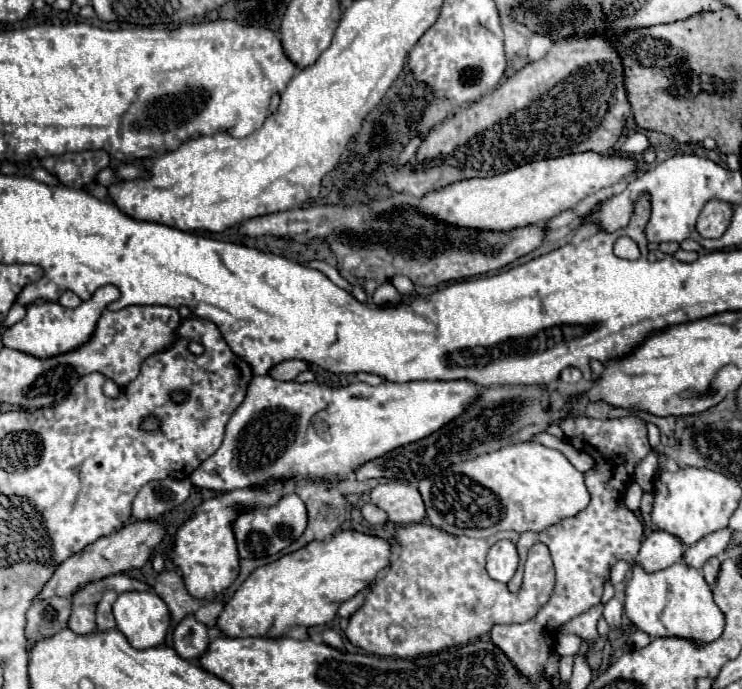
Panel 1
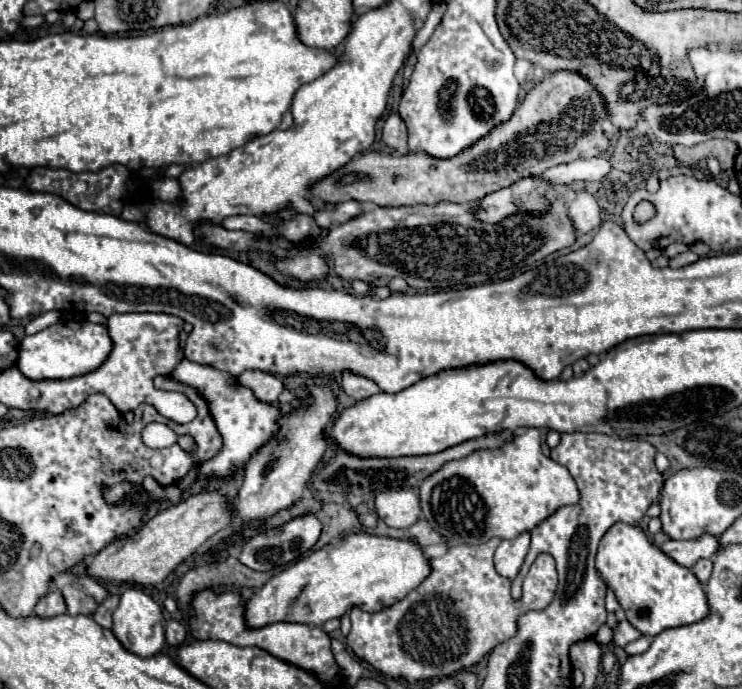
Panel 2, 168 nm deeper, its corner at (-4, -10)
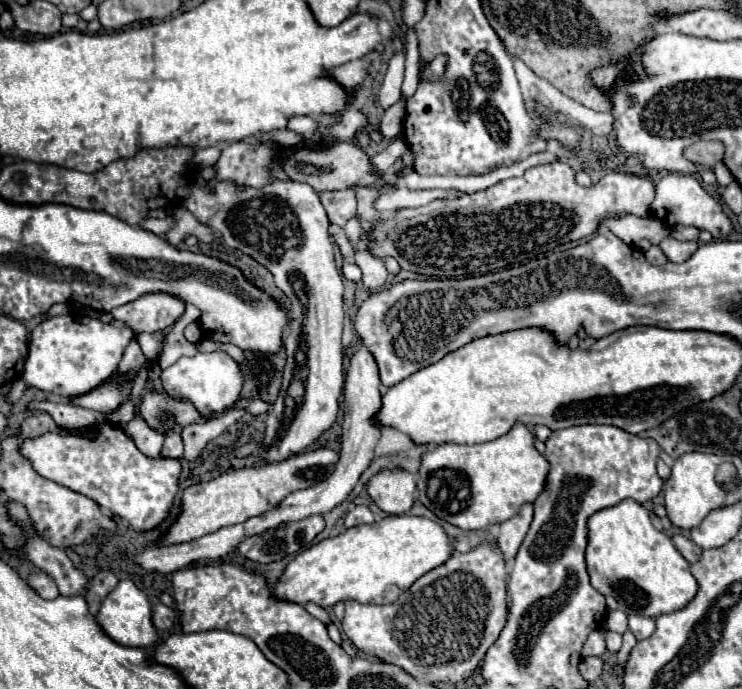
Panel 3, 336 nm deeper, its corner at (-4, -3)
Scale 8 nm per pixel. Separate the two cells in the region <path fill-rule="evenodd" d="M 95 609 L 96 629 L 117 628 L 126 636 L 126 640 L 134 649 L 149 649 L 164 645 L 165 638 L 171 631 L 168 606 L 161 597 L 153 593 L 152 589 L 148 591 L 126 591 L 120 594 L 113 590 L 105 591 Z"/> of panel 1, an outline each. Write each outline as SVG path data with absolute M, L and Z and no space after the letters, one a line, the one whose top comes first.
M152 589L120 593L114 602L113 615L116 628L126 636L126 640L134 649L149 649L164 645L165 638L171 631L168 606L161 597L153 593Z
M105 591L100 598L100 602L95 607L95 622L97 630L110 630L116 628L116 621L113 615L114 602L118 597L118 592Z

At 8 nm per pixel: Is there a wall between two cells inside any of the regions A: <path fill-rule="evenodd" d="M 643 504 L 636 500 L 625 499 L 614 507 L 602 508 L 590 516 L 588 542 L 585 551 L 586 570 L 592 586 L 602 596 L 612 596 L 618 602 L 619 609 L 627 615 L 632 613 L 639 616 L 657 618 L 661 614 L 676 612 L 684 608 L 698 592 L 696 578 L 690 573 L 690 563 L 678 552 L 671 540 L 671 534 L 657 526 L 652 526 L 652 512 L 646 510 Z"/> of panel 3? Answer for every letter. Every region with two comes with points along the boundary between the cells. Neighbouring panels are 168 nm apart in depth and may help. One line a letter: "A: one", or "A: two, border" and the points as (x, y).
A: one

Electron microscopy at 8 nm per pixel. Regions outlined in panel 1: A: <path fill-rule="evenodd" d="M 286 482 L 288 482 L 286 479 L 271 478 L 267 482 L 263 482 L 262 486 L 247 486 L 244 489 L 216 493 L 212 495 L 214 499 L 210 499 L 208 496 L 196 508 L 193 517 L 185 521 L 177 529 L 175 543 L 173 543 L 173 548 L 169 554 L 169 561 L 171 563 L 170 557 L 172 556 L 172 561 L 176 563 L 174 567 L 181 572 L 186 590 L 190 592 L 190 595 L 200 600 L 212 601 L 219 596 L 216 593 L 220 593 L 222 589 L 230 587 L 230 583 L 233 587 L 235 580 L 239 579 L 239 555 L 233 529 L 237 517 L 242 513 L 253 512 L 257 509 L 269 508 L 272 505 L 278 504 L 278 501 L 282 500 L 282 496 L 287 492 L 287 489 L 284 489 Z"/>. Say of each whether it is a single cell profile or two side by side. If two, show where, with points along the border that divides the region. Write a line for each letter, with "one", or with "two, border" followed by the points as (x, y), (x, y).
A: one

